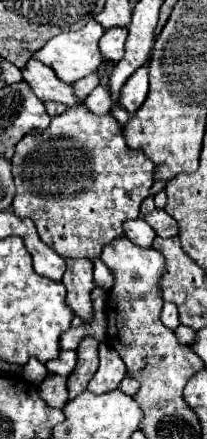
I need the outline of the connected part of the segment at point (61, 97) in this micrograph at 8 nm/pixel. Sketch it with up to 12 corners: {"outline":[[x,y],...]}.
{"outline":[[30,59],[22,75],[38,99],[80,105],[74,87]]}

